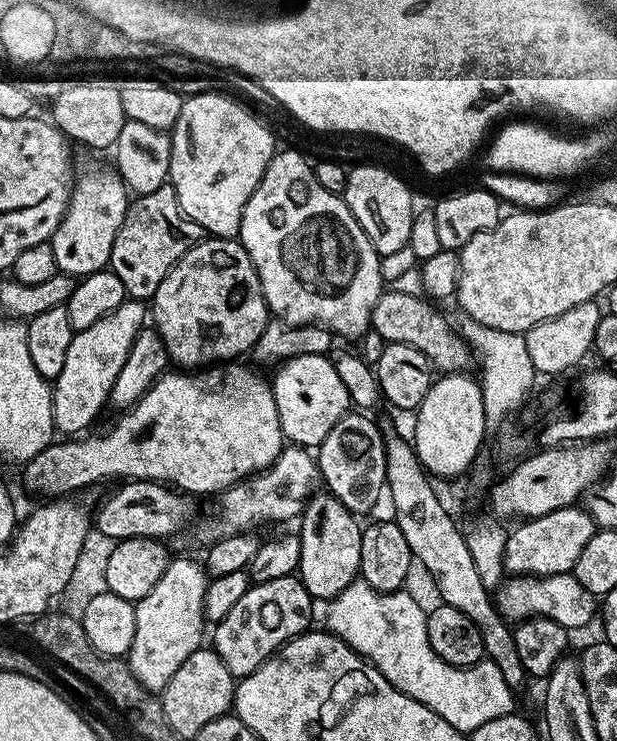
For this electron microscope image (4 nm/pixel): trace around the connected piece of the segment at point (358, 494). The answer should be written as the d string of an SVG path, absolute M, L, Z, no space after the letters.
M349 412L330 430L316 450L321 479L340 502L355 516L370 511L383 497L386 482L385 435L377 424L362 412Z

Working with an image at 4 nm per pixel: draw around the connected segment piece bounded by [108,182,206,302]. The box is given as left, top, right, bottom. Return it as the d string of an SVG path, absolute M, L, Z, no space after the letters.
M172 183L163 184L158 186L158 190L145 196L136 196L129 203L126 218L118 230L118 238L114 238L114 250L110 250L110 271L118 274L125 293L131 299L151 301L170 270L205 236L198 222L191 220L182 210Z

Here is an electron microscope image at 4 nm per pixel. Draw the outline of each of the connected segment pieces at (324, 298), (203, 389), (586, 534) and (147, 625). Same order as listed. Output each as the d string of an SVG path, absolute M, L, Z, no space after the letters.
M288 148L285 152L284 149L277 151L273 156L270 166L266 166L266 174L262 178L258 190L254 190L254 194L250 194L250 202L246 202L238 239L246 250L246 254L250 254L250 262L260 279L260 289L264 295L264 301L268 304L269 313L275 319L285 320L287 324L321 324L337 337L349 336L353 342L359 341L364 333L371 329L374 306L378 302L380 293L386 288L384 276L380 273L382 257L370 242L366 230L362 230L362 226L358 226L358 218L354 218L354 214L348 209L348 203L344 201L343 195L326 190L326 186L322 186L318 182L315 167L311 163L308 165L308 160L302 153Z
M221 362L215 366L209 366L199 370L168 370L164 375L145 392L144 397L130 408L123 409L119 413L120 417L105 430L101 436L85 435L83 438L64 438L61 442L54 442L50 446L46 446L46 450L42 450L42 454L34 454L34 458L30 458L23 465L24 468L24 484L36 496L44 496L40 498L64 498L69 494L76 494L79 488L88 488L91 484L100 484L103 480L116 480L112 482L127 482L130 480L155 480L163 482L185 494L193 494L192 492L212 492L211 494L219 494L225 488L234 487L238 481L247 480L249 476L255 476L257 472L264 472L278 458L278 454L284 447L286 441L284 439L284 431L282 430L282 422L278 422L278 406L274 402L274 394L272 393L272 385L267 379L263 380L255 367L247 368L246 365L240 364L244 362Z
M583 506L554 510L550 514L542 514L542 518L525 520L517 525L508 533L504 556L505 573L513 577L571 573L572 567L578 562L578 554L582 554L586 542L590 542L598 530L592 515Z
M173 559L162 578L158 578L154 590L150 590L146 598L135 601L134 642L126 659L144 691L163 693L170 678L174 678L178 671L178 666L182 666L182 662L186 662L186 658L190 658L190 654L205 643L204 599L209 579L199 563L196 565L192 560Z

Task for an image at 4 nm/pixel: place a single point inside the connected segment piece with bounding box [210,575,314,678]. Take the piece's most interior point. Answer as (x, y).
(270, 613)

